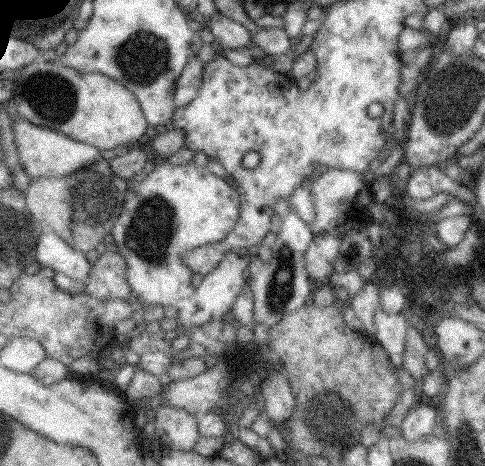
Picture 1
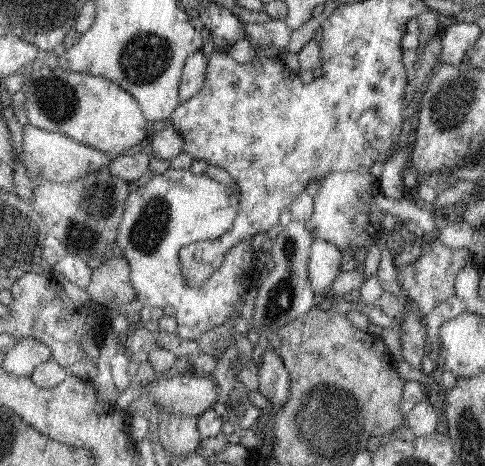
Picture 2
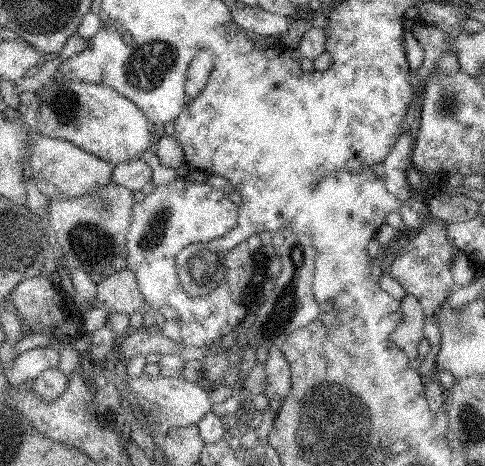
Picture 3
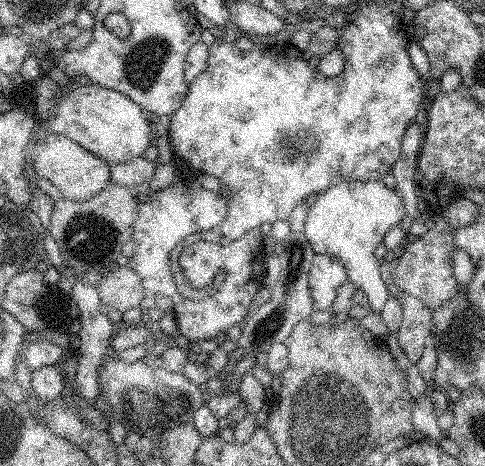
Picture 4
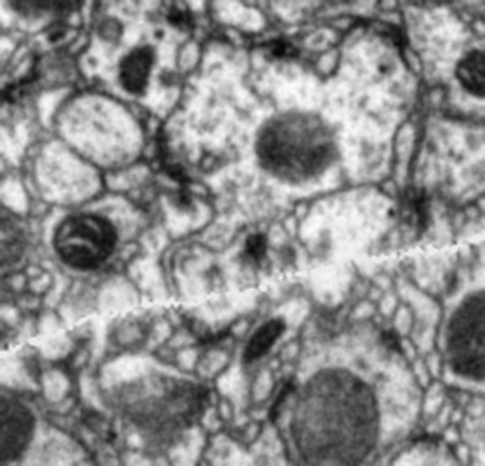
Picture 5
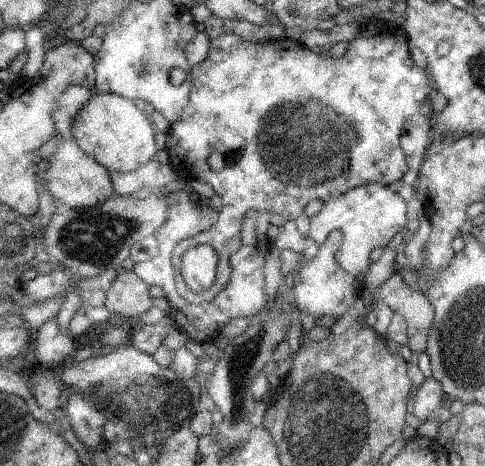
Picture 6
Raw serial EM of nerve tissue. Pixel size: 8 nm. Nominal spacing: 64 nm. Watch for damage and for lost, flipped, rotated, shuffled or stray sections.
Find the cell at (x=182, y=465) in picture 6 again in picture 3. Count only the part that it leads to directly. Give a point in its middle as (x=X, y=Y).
(x=184, y=448)

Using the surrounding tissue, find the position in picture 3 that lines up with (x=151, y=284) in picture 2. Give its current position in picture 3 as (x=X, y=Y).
(x=154, y=289)

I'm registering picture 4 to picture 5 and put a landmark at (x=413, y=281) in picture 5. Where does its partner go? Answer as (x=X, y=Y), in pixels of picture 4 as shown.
(x=405, y=284)

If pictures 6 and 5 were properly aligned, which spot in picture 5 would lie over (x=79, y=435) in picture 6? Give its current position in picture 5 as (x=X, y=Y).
(x=87, y=433)

